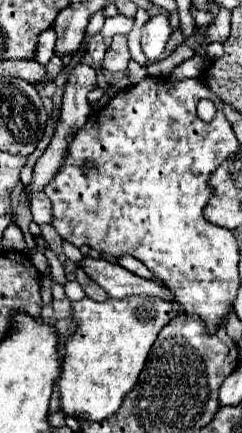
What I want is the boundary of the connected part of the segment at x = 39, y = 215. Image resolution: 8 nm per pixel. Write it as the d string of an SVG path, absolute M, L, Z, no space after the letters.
M35 192L29 200L31 204L31 212L33 212L33 222L37 222L39 226L43 224L51 224L53 220L53 206L49 202L49 198L43 194L43 192Z

